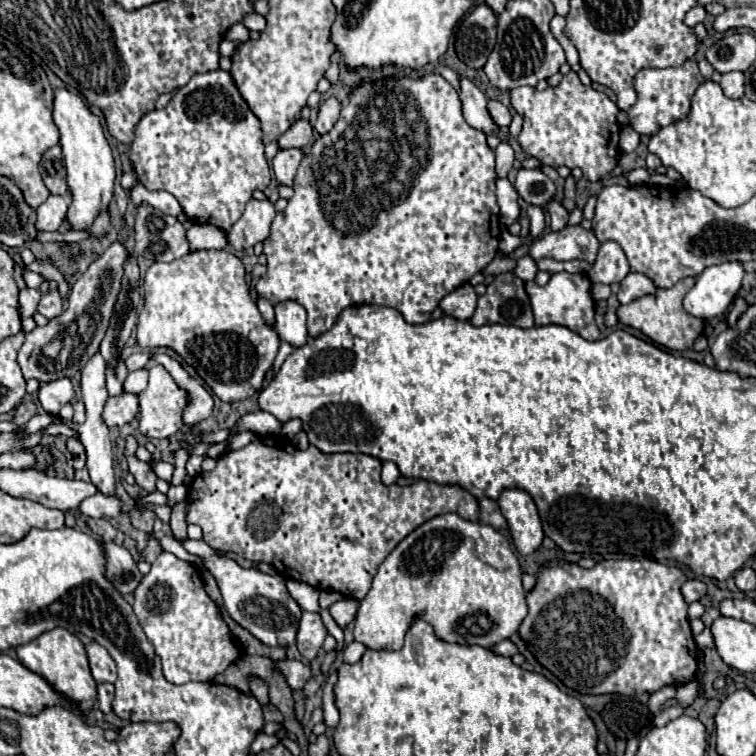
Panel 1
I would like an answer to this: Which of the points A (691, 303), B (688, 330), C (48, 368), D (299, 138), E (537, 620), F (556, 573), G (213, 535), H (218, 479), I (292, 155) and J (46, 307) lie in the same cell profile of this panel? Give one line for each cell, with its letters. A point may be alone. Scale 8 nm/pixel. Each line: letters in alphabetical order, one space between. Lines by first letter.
A
B
C
D
E F
G H
I
J

